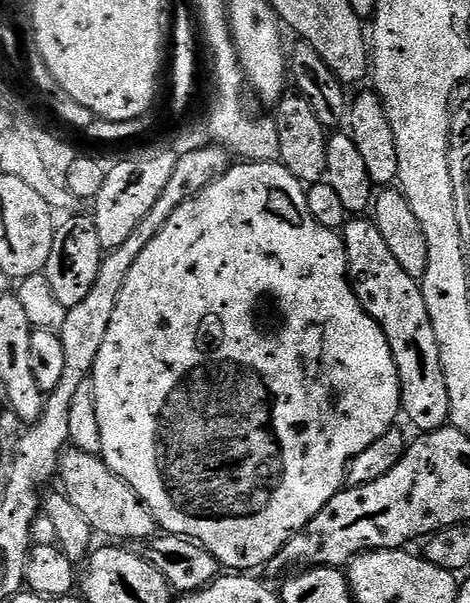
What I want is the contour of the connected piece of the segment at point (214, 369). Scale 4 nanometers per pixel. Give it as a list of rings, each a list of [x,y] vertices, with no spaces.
[[[241,161],[237,164],[230,166],[227,174],[220,175],[215,182],[208,183],[198,195],[191,197],[191,201],[181,203],[179,209],[175,209],[175,213],[171,213],[171,217],[163,225],[161,232],[151,241],[151,245],[147,245],[147,249],[143,249],[143,253],[139,253],[139,261],[135,261],[135,265],[131,265],[131,273],[127,273],[123,293],[119,293],[117,298],[115,314],[111,316],[107,337],[103,337],[103,346],[95,357],[91,382],[95,397],[95,417],[99,417],[100,458],[105,460],[107,466],[120,479],[127,481],[127,485],[131,485],[131,489],[141,498],[141,502],[149,508],[153,518],[156,519],[158,528],[170,535],[182,535],[185,539],[192,539],[194,543],[208,549],[222,568],[228,569],[230,572],[253,573],[256,572],[256,567],[264,568],[273,560],[277,553],[283,549],[283,545],[287,545],[287,541],[291,541],[291,537],[298,535],[309,524],[311,517],[315,517],[315,513],[319,513],[319,509],[323,509],[323,505],[327,505],[327,501],[331,501],[331,497],[335,497],[338,491],[342,490],[347,481],[349,463],[356,455],[363,453],[363,449],[367,449],[367,445],[379,441],[379,437],[383,437],[383,433],[394,430],[396,423],[393,422],[396,421],[397,415],[399,419],[403,408],[401,406],[401,382],[395,365],[395,357],[391,353],[391,345],[387,341],[383,328],[365,312],[363,305],[353,292],[353,285],[348,276],[349,262],[345,256],[344,238],[338,232],[319,225],[319,221],[315,221],[315,217],[311,217],[311,213],[307,209],[306,188],[280,161],[274,163]]]

